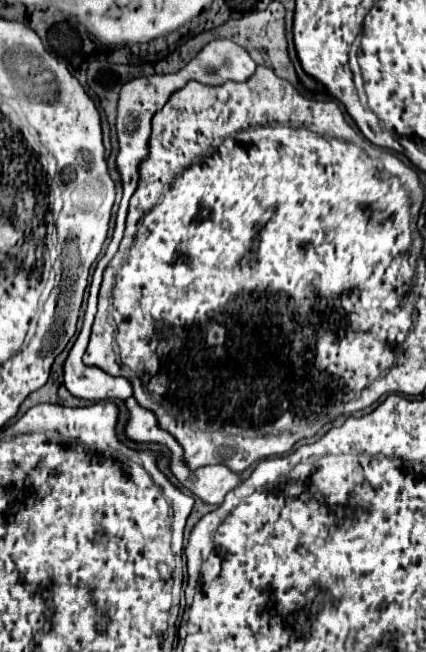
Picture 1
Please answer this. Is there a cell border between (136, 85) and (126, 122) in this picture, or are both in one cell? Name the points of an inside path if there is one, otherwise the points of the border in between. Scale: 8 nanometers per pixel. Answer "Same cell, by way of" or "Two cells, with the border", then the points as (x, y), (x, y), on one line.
Same cell, by way of (126, 104)

